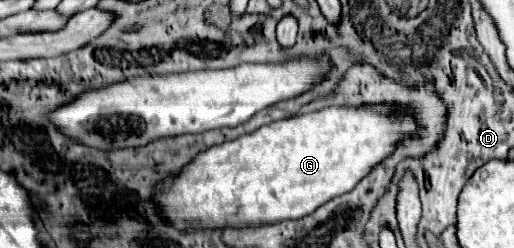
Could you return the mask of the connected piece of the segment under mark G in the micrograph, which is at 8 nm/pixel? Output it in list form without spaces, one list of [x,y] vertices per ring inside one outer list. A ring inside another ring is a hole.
[[[374,103],[358,107],[326,107],[322,111],[272,121],[250,135],[216,145],[200,153],[180,175],[166,179],[160,187],[160,207],[176,227],[200,223],[200,227],[248,227],[300,219],[334,197],[352,191],[378,163],[386,161],[404,139],[420,135],[420,123],[412,107],[398,103]]]

